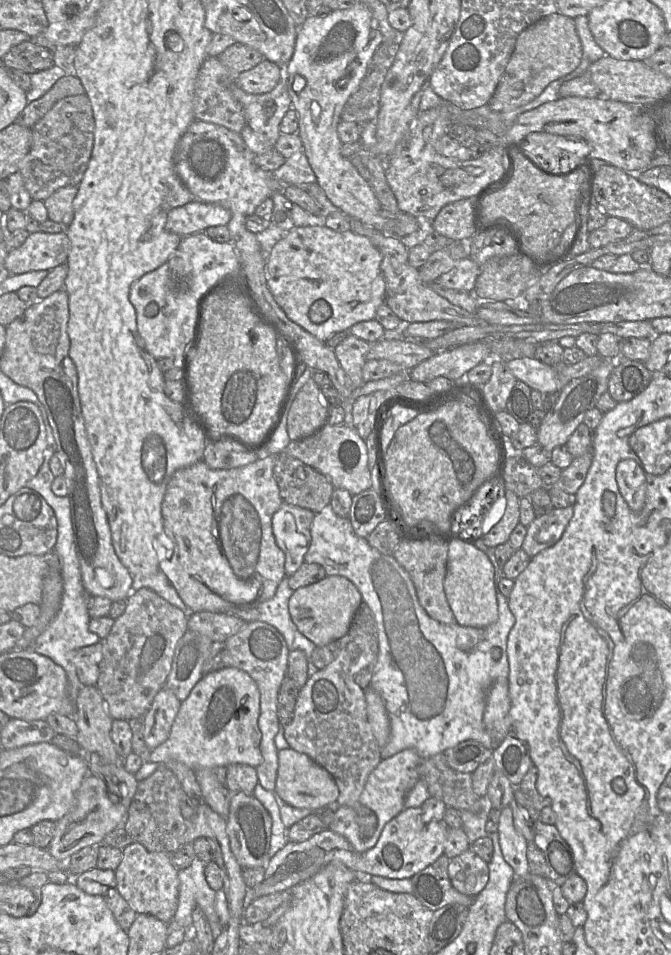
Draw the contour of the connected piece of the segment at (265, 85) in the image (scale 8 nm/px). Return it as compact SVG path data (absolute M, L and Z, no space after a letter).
M264 59L250 70L237 75L236 84L248 94L272 91L281 79L281 67Z

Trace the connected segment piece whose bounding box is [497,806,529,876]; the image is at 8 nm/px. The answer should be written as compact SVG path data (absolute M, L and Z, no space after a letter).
M510 806L500 810L498 836L505 861L512 867L516 876L529 873L527 861L528 841L515 829Z

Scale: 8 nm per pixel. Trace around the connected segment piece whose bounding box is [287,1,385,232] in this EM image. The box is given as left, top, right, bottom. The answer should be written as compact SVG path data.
M360 1L350 9L332 10L325 17L308 16L305 22L297 28L294 53L287 65L287 87L292 108L296 110L299 117L297 134L301 138L303 152L319 186L324 190L328 199L342 212L374 229L385 232L385 219L381 216L381 204L367 181L361 177L349 159L342 156L342 142L337 132L345 104L358 89L376 49L381 44L382 34L377 29L377 21L368 6Z

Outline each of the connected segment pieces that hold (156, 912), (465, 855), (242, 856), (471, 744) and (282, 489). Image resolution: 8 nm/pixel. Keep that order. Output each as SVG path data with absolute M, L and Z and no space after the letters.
M133 841L122 849L121 863L115 870L116 889L138 914L147 914L169 923L178 907L179 871L171 862L171 854L150 852L142 844Z
M469 848L450 859L448 875L453 887L458 892L475 897L488 882L488 863Z
M232 793L226 822L230 849L239 865L242 868L265 868L271 858L272 819L262 803L253 794Z
M469 739L445 750L443 754L452 769L471 774L488 757L491 757L492 751L479 741Z
M285 452L275 455L273 474L283 502L309 509L315 514L320 512L326 505L330 504L331 495L335 489L330 480L319 471L297 458Z

